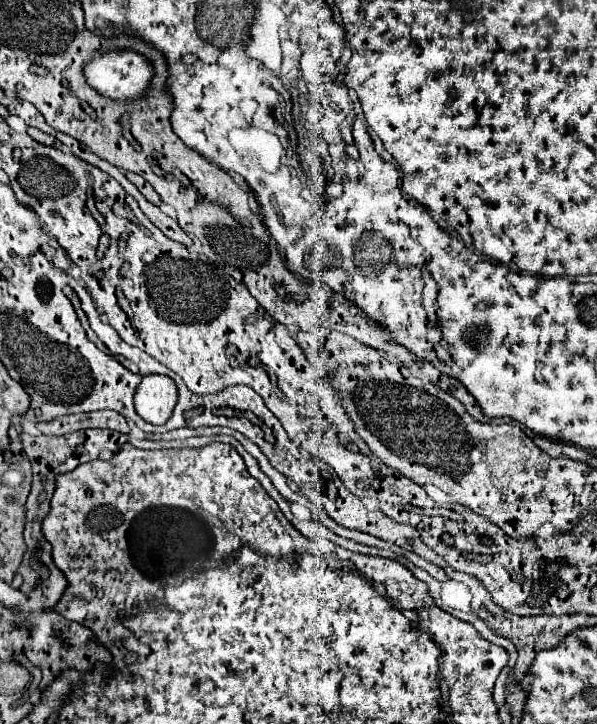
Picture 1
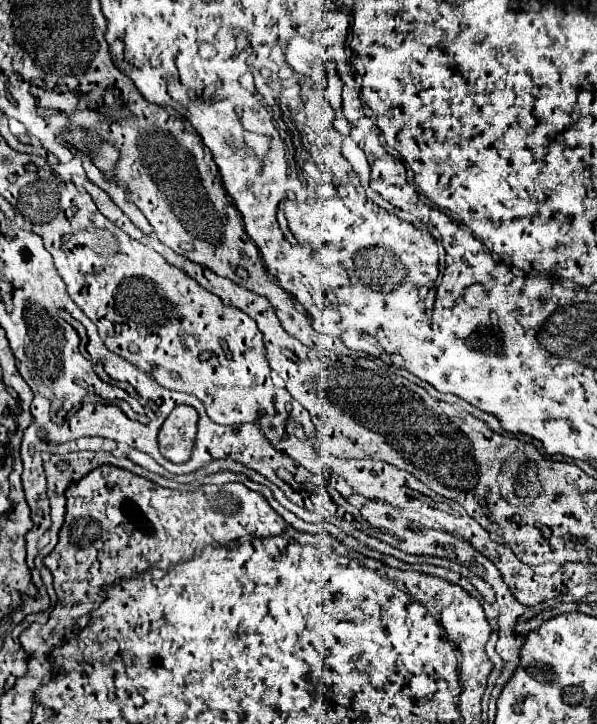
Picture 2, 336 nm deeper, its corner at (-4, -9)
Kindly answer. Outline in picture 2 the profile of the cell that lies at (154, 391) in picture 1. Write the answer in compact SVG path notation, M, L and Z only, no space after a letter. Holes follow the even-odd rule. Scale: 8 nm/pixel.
M179 405L171 411L159 431L161 455L173 463L187 463L195 445L197 411L189 405Z

